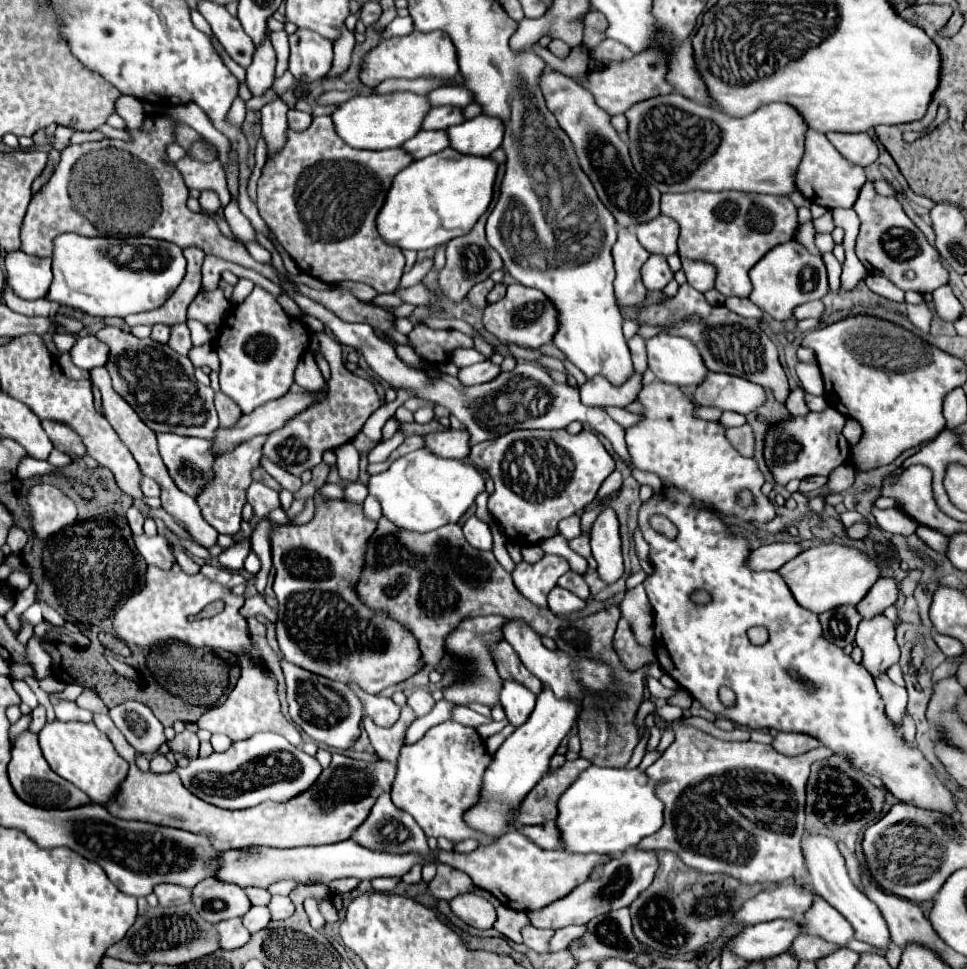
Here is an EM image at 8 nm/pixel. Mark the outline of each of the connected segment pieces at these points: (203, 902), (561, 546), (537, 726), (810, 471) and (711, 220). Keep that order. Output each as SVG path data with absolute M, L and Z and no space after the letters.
M205 878L193 888L193 904L201 918L209 922L243 916L251 908L251 902L241 886L217 878Z
M559 534L559 536L555 536L555 538L549 538L549 540L545 540L545 542L540 542L540 546L545 554L563 556L570 566L580 566L581 575L586 572L588 568L587 560L574 552L569 547L567 538L563 538L561 534Z
M543 686L541 696L537 696L537 706L529 720L519 726L511 736L503 740L499 750L493 756L491 766L485 772L481 802L471 808L465 816L465 822L489 836L501 836L511 826L511 816L527 792L549 772L549 760L557 752L561 740L569 734L577 722L579 706L573 700L557 700L549 688Z
M835 408L823 412L809 412L807 416L789 416L775 424L769 424L765 434L763 458L777 484L787 486L789 480L801 480L807 476L829 476L831 470L845 464L847 452L851 452L841 430L845 416Z
M687 192L663 194L661 212L679 222L679 256L705 260L717 268L717 284L723 296L747 298L753 290L749 270L777 244L793 240L797 208L787 196L749 196L743 192Z

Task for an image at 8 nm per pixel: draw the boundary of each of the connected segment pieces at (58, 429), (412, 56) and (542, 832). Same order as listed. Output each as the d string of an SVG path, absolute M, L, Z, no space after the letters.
M43 420L43 428L59 452L65 452L65 454L73 452L79 456L85 454L85 446L83 446L81 438L69 426L65 426L61 422L53 422L53 420Z
M413 30L407 36L401 38L387 38L381 40L377 48L373 48L367 56L365 56L365 70L361 72L361 82L369 88L373 88L375 84L387 80L387 78L455 78L459 72L457 66L457 50L451 42L451 38L441 32L419 32Z
M541 824L541 826L521 826L521 834L529 836L537 846L545 850L561 850L561 834L557 832L557 824Z

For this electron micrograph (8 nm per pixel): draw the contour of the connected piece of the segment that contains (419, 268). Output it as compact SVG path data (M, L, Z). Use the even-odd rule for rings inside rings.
M433 260L417 262L417 264L413 266L413 270L411 270L411 272L403 274L401 284L399 284L399 288L397 288L397 290L401 290L401 288L409 288L409 286L413 286L413 284L419 284L419 282L425 278L425 274L429 272L429 268L431 268L431 266L433 266Z

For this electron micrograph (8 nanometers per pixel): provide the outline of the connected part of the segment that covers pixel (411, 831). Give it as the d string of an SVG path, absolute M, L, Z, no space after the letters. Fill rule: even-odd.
M381 794L377 798L369 818L365 820L365 824L361 824L361 828L357 828L357 832L351 838L361 846L373 848L373 850L379 850L379 852L391 852L391 854L405 854L405 852L423 852L425 854L425 852L429 852L427 838L423 836L419 824L405 810L397 808L391 802L389 794Z

